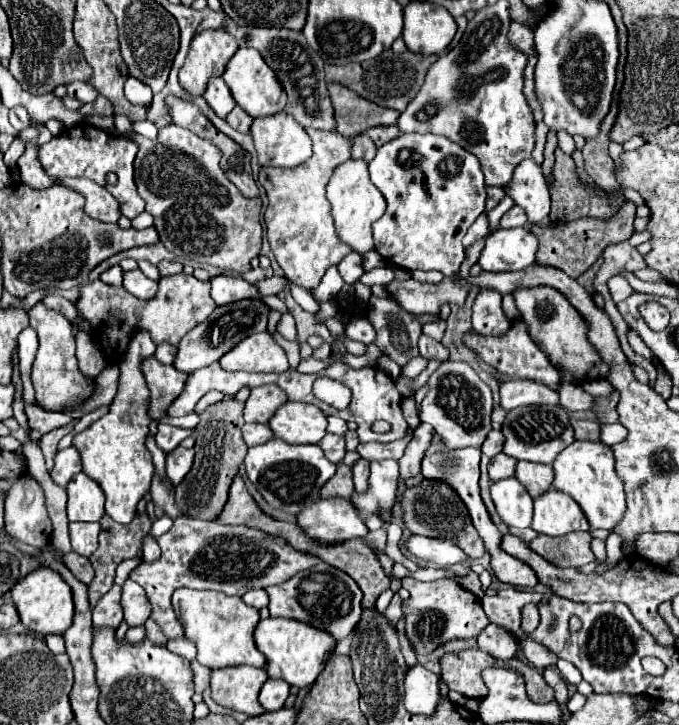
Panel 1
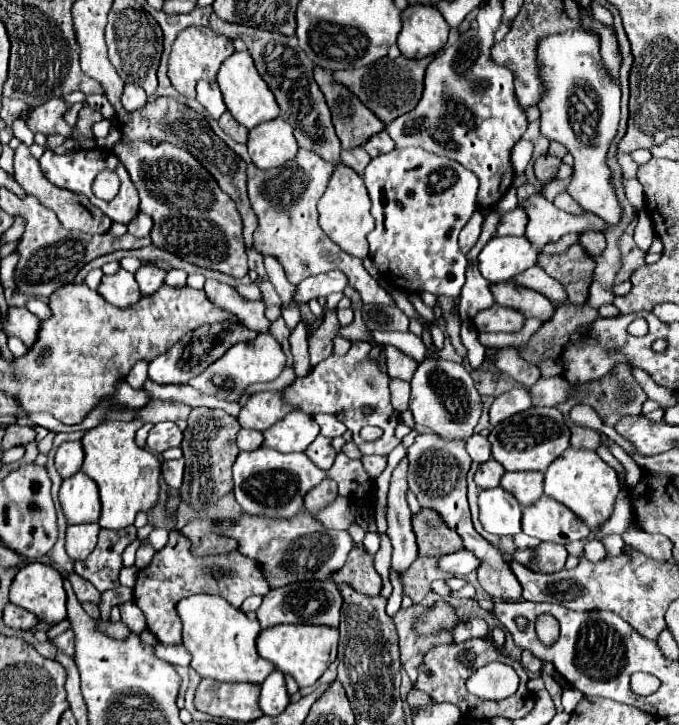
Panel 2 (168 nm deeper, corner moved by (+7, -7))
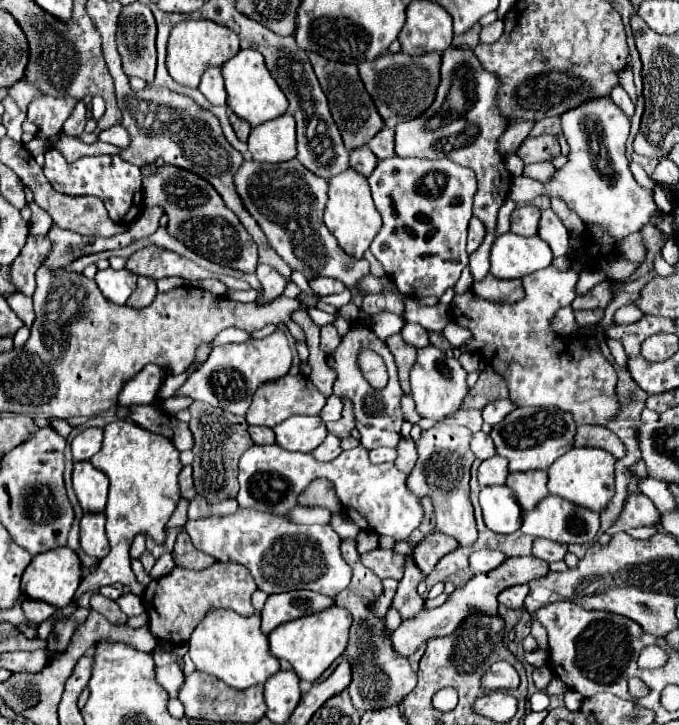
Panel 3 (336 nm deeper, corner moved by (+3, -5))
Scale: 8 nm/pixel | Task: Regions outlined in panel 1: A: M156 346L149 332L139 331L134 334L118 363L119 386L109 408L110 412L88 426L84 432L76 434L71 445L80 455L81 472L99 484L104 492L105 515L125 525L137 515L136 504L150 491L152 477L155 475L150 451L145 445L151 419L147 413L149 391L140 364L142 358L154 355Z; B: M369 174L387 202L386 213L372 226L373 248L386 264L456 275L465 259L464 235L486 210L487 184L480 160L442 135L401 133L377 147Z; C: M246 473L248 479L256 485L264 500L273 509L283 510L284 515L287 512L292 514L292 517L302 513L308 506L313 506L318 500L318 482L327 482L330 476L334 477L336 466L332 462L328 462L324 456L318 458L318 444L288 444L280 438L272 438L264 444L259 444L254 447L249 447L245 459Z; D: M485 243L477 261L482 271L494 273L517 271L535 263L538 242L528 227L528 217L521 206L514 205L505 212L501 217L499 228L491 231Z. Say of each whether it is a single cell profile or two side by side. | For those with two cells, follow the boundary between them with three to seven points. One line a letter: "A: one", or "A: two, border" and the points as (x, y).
A: one
B: one
C: one
D: two, border (527, 226), (513, 227), (499, 227)

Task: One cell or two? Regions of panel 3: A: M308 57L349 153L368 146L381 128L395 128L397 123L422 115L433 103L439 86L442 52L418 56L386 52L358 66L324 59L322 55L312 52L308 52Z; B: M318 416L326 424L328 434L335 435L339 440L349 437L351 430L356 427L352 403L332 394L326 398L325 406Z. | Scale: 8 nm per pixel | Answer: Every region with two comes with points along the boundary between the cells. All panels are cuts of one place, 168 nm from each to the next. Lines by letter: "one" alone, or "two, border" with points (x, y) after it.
A: two, border (358, 66), (358, 76), (373, 101), (374, 107), (381, 117), (384, 126)
B: two, border (343, 401), (340, 417), (337, 420), (325, 423)

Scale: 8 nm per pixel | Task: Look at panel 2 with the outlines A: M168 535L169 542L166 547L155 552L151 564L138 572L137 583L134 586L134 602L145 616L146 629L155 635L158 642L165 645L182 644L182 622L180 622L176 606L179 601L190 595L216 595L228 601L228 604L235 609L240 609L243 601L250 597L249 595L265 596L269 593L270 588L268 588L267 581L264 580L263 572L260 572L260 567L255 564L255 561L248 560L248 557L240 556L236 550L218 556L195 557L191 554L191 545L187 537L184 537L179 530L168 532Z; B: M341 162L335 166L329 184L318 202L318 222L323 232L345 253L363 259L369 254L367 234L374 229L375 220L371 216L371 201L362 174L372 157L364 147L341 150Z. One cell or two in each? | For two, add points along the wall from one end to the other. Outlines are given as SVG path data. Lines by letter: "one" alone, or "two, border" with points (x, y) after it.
A: one
B: two, border (342, 161), (351, 167), (361, 176)

